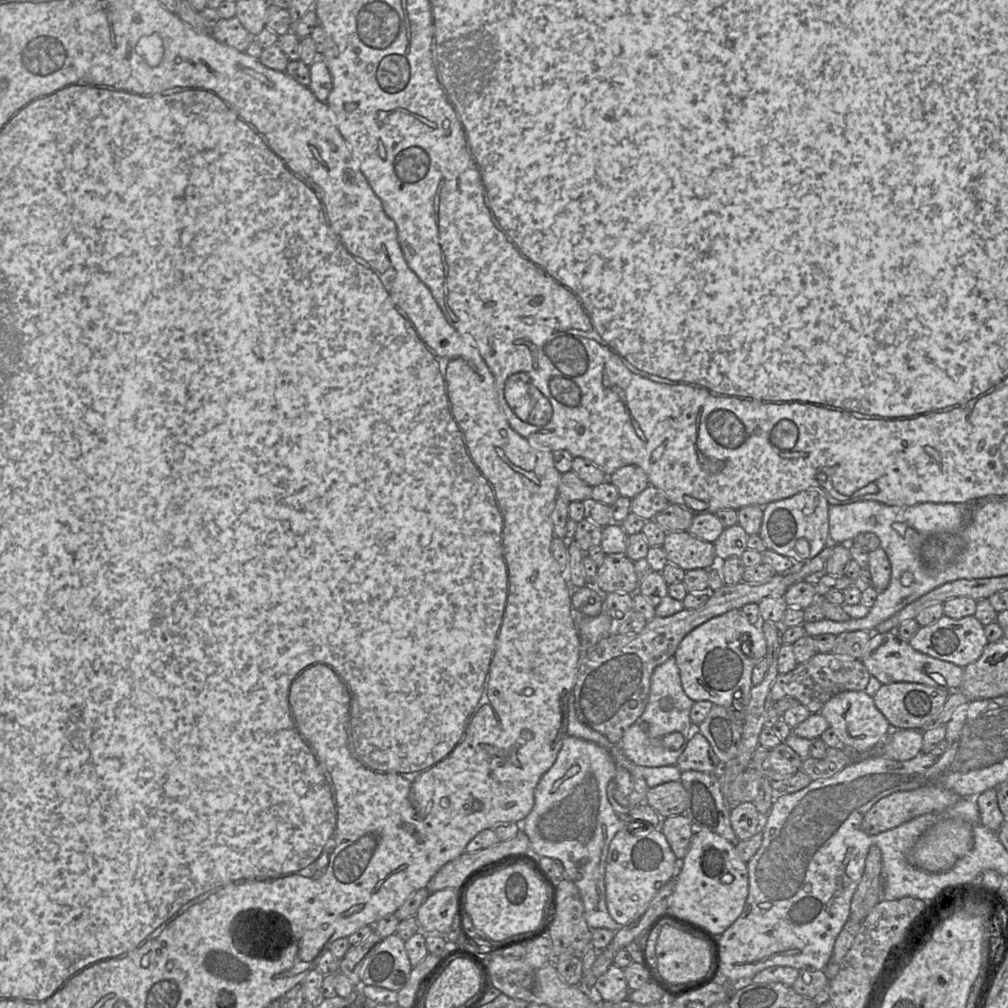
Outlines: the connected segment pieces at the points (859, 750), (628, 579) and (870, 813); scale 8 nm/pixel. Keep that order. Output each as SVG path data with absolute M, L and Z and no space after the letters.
M865 691L841 692L829 699L819 713L834 729L845 748L850 750L851 753L860 754L860 757L878 755L869 753L892 730L888 720L875 706L873 697Z
M613 553L607 554L598 567L593 586L602 594L612 592L634 594L639 583L634 562L626 553Z
M924 785L917 789L894 792L877 801L864 815L861 829L868 835L875 835L916 818L931 813L943 812L962 797L941 786Z

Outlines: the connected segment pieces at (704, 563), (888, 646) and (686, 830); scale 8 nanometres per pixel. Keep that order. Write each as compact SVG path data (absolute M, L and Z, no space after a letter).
M689 531L667 533L662 545L669 563L684 571L710 569L718 565L714 544L695 537Z
M896 631L874 632L864 650L861 661L869 673L881 684L910 682L955 691L960 687L964 672L964 668L951 662L916 651Z
M684 814L662 818L660 829L678 860L682 860L688 852L694 835L689 818Z

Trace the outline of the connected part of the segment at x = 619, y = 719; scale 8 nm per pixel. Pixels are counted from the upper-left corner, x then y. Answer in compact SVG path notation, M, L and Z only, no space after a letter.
M795 568L786 573L776 573L769 581L761 584L748 584L741 581L734 585L723 585L716 591L709 592L708 601L696 609L686 609L668 617L649 620L638 634L613 633L601 640L586 654L581 654L577 680L574 686L575 709L578 720L585 726L601 733L611 743L618 744L624 732L643 714L649 699L651 677L656 667L666 662L674 654L684 637L693 629L709 619L733 609L741 609L749 603L758 604L765 597L783 597L790 586L795 584Z

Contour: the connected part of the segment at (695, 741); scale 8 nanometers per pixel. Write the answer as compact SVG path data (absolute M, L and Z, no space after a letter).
M694 730L694 735L677 760L676 766L681 772L695 770L705 773L718 773L721 763L708 740Z

